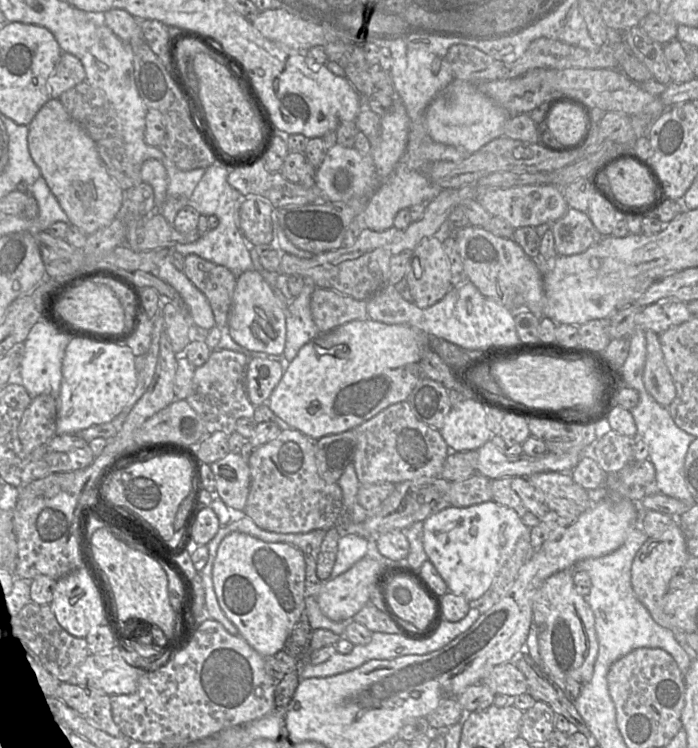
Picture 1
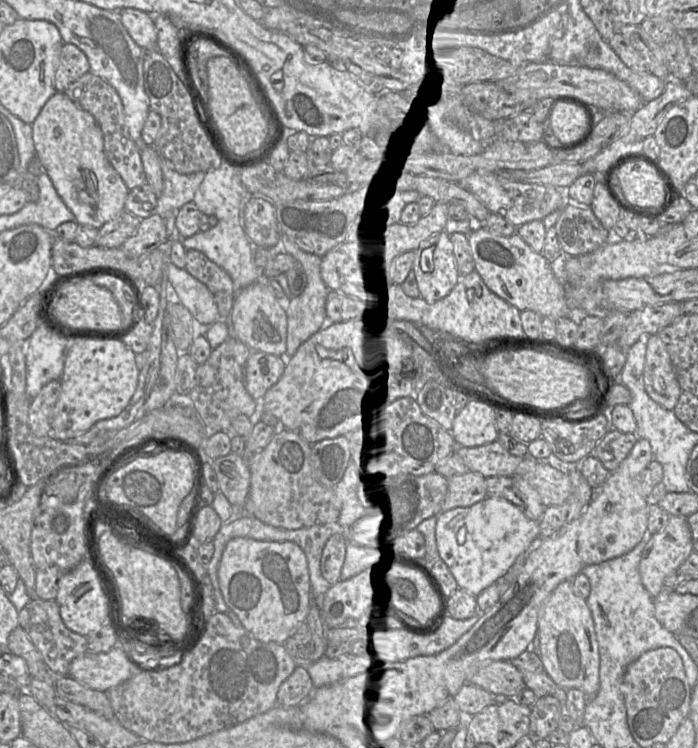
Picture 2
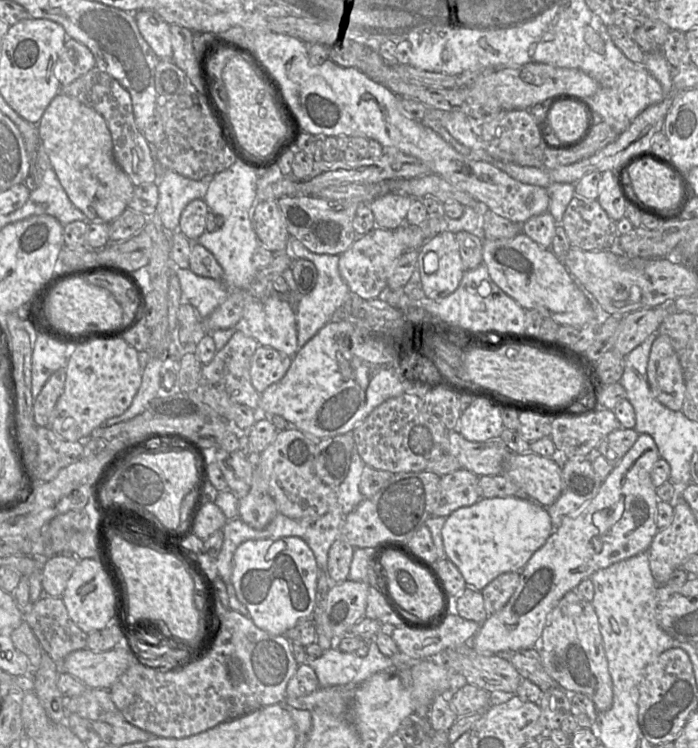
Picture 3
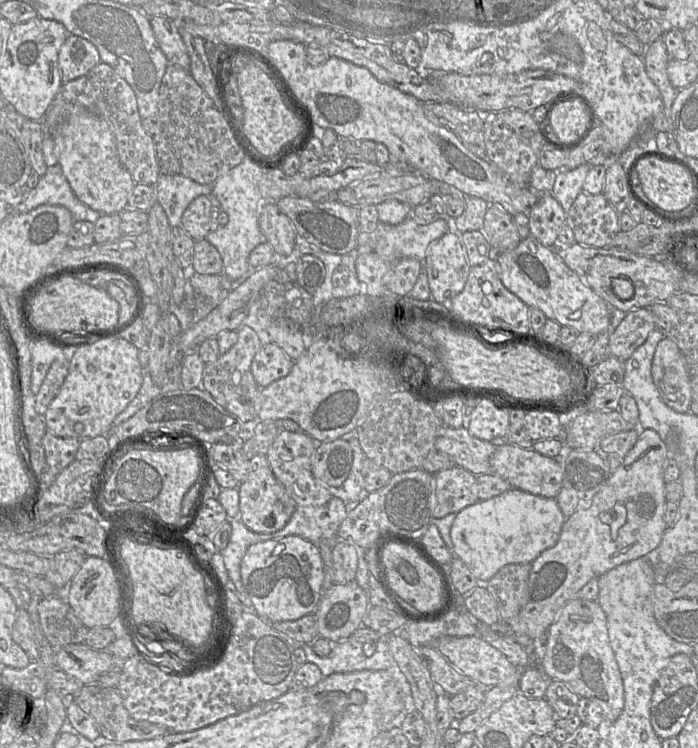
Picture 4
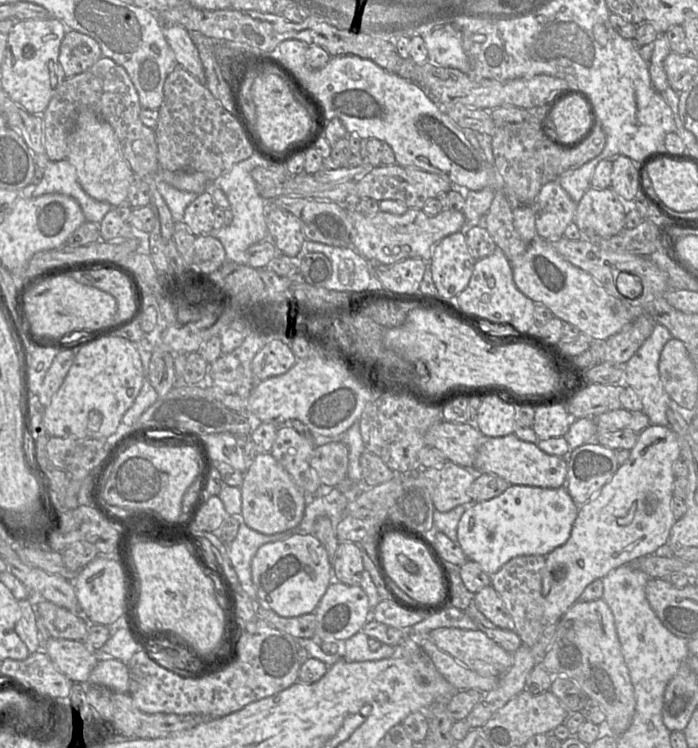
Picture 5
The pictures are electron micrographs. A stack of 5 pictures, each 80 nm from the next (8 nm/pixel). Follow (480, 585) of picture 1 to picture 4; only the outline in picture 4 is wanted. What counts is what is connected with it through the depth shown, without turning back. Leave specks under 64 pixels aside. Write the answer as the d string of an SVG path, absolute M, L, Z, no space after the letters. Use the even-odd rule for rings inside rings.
M517 488L462 509L451 526L450 536L454 556L462 560L481 584L486 584L503 567L509 564L531 564L543 551L553 547L559 537L566 517L555 498L544 498Z

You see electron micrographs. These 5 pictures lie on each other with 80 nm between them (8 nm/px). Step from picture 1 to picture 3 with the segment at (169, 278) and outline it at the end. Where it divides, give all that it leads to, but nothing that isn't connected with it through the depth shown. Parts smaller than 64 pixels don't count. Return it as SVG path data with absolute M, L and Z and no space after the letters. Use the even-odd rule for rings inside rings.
M177 268L176 275L182 291L181 304L191 305L198 320L207 318L229 294L224 282L198 276L189 268Z

